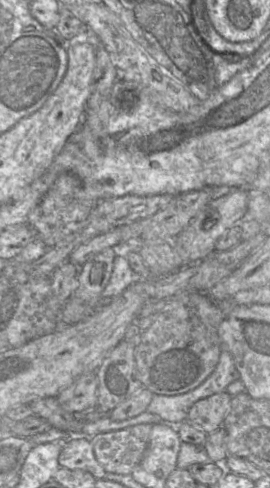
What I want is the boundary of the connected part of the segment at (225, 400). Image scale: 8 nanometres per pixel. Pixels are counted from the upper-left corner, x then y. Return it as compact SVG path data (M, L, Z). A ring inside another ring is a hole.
M226 391L196 401L189 409L187 421L210 434L220 428L230 409L231 398Z

